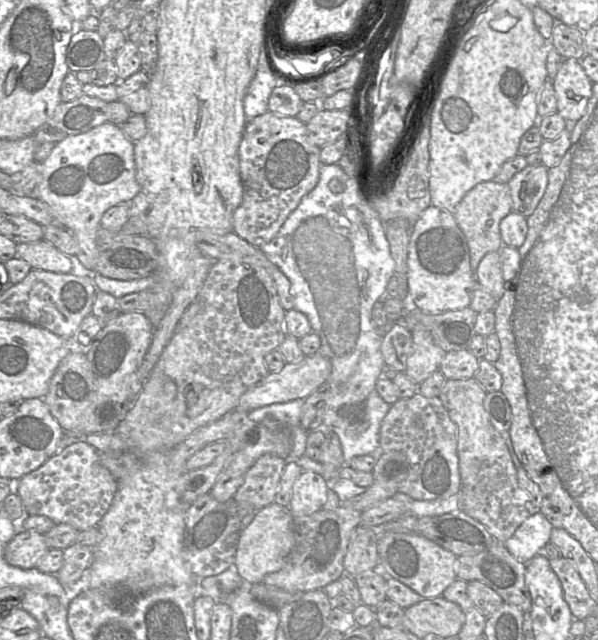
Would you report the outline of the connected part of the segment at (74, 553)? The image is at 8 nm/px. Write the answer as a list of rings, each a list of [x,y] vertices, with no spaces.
[[[73,543],[63,550],[63,565],[56,577],[63,586],[77,582],[91,564],[93,548]]]

